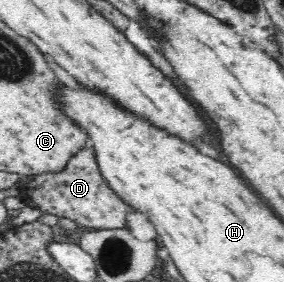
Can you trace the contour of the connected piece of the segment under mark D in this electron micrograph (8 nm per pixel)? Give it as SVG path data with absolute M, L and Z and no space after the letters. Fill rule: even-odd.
M81 149L67 161L67 167L63 167L61 171L19 176L17 189L20 197L28 204L38 207L43 214L67 217L79 226L92 227L94 230L125 228L125 217L133 211L113 193L105 178L101 177L93 149Z

